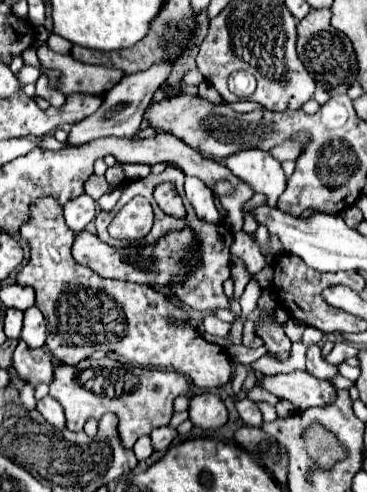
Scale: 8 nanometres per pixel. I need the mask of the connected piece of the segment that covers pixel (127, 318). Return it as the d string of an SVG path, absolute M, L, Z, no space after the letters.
M38 198L38 202L32 202L30 218L26 226L20 228L20 236L30 242L30 260L16 274L16 282L34 288L36 306L44 314L48 326L46 346L58 360L62 360L64 364L78 364L80 360L88 358L92 352L104 350L104 352L116 352L142 366L166 368L166 370L176 370L180 374L186 374L198 388L218 388L230 382L232 364L226 350L220 348L218 344L206 342L198 330L176 326L176 322L190 320L190 314L182 306L174 304L168 296L156 292L150 286L102 278L88 266L80 266L72 258L72 250L70 250L74 234L76 232L64 224L62 206L54 198Z

